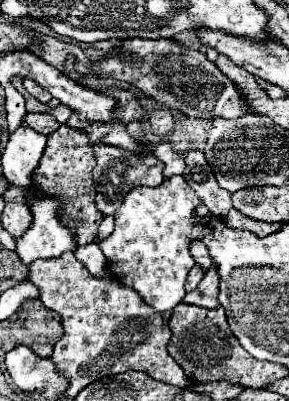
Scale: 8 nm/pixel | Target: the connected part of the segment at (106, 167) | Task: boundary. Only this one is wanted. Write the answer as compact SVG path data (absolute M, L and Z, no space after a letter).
M130 122L126 126L126 130L130 132L130 136L140 144L140 152L132 152L132 150L124 150L112 144L94 144L94 156L96 156L96 168L94 168L94 186L96 186L96 206L102 214L114 214L118 204L122 204L126 192L130 192L136 186L158 186L162 184L162 168L164 162L160 162L154 152L152 152L152 144L144 144L144 130L142 130L142 122Z

